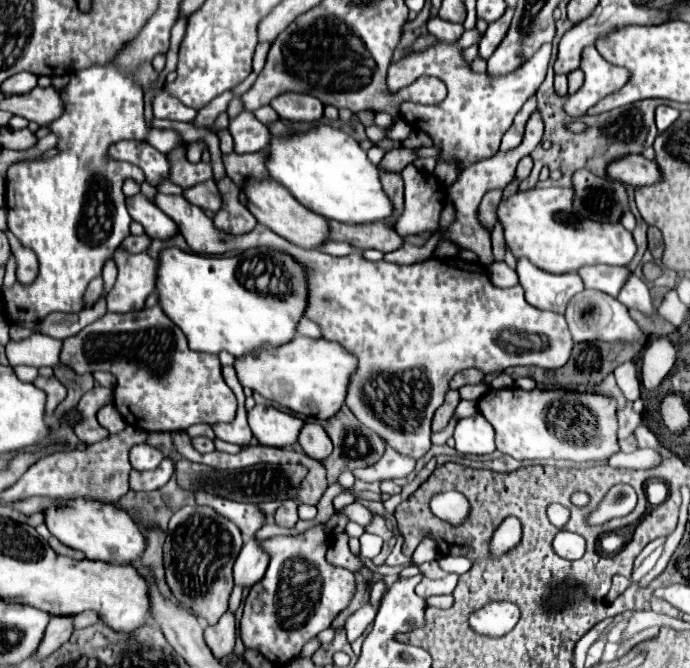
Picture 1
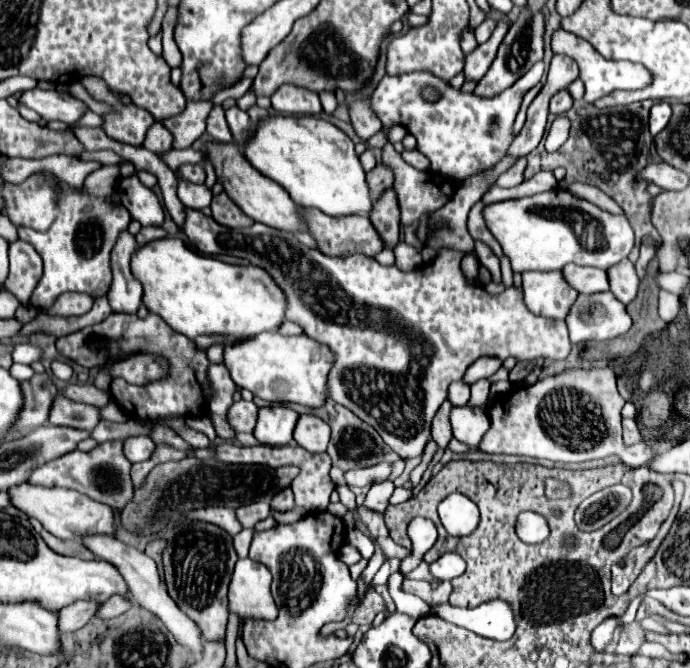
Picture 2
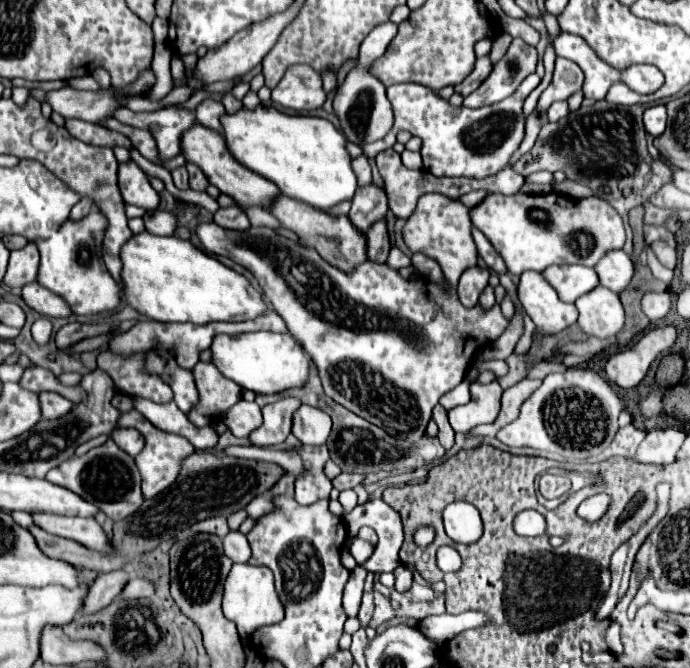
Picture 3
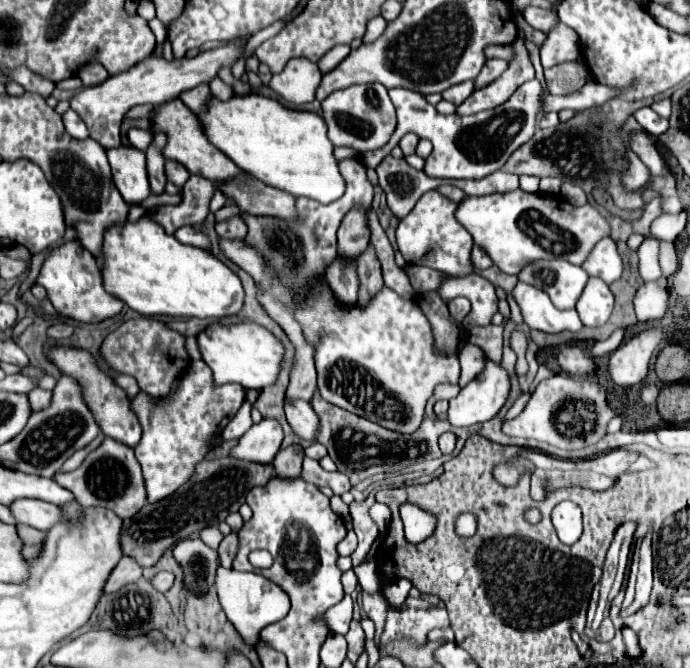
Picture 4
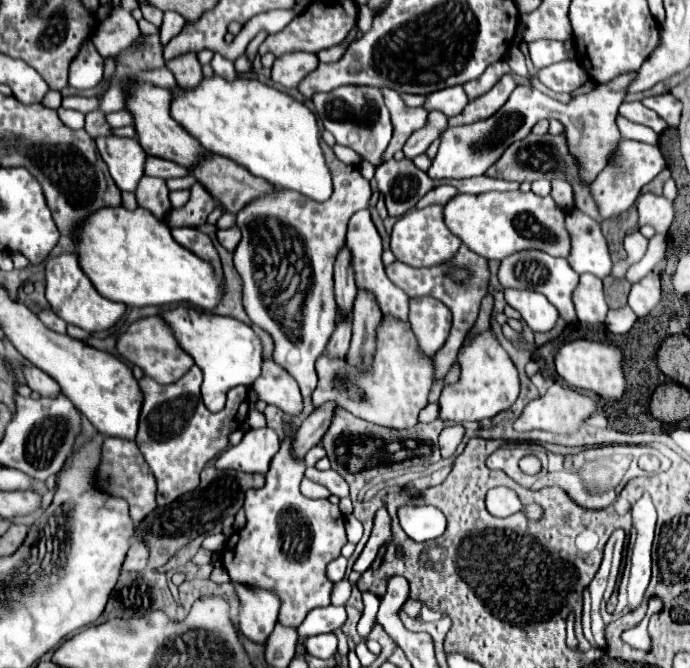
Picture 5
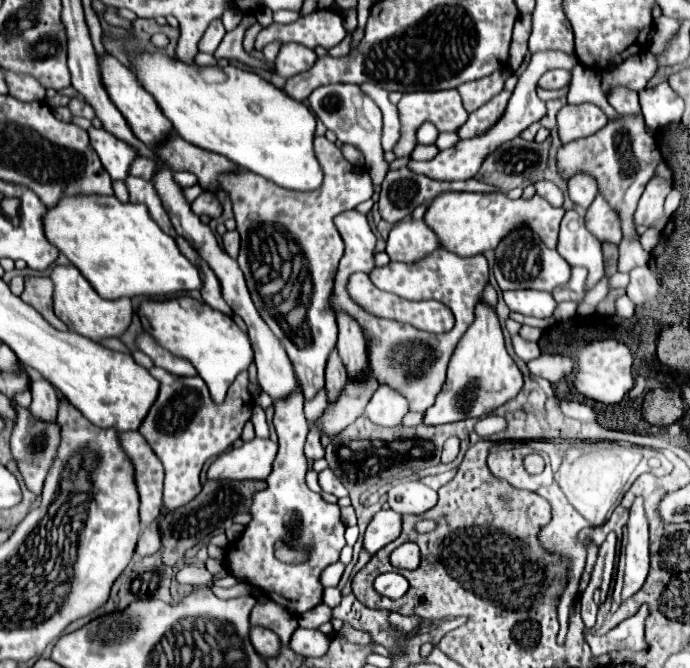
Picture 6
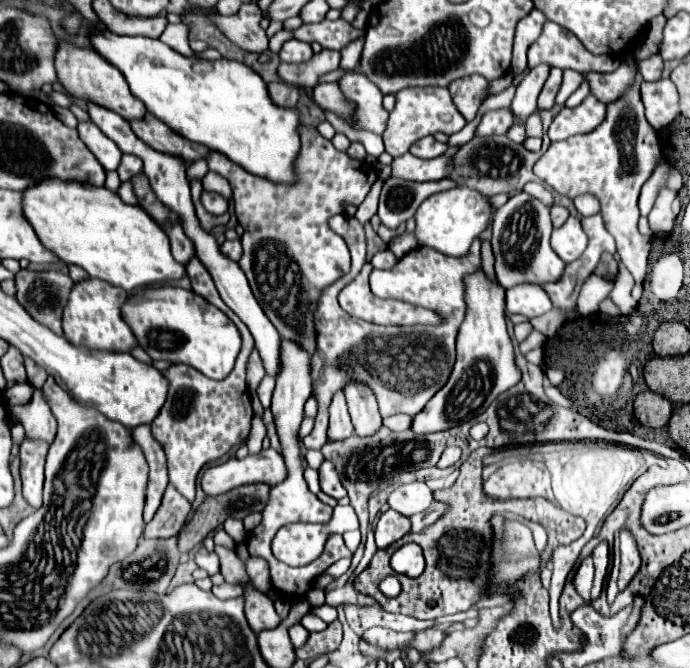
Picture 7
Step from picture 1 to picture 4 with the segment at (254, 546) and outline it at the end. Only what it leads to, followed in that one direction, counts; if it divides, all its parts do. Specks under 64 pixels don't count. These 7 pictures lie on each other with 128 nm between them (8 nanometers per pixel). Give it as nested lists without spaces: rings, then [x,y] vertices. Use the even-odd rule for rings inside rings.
[[[219,566],[216,570],[215,585],[220,604],[222,604],[228,620],[234,624],[234,628],[240,632],[240,636],[244,638],[246,644],[256,644],[260,638],[260,630],[276,620],[282,620],[290,610],[288,594],[280,586],[276,586],[274,582],[266,580],[260,574],[236,572],[236,570],[226,570]]]

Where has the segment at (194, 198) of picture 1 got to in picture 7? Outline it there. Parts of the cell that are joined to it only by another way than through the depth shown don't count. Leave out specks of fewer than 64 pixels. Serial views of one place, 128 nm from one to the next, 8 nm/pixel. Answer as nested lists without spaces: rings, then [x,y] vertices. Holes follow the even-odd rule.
[[[124,154],[116,172],[118,172],[118,176],[120,176],[122,182],[128,182],[132,176],[136,176],[136,174],[142,172],[142,160],[138,156]]]

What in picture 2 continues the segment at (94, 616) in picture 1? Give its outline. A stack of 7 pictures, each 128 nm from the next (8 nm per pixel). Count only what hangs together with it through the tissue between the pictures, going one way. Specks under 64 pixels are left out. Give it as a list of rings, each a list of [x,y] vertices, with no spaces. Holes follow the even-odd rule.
[[[112,596],[112,598],[108,598],[100,606],[100,610],[98,610],[96,616],[100,616],[100,618],[116,618],[122,612],[126,612],[128,608],[132,608],[132,604],[134,604],[134,600],[130,600],[128,596]]]

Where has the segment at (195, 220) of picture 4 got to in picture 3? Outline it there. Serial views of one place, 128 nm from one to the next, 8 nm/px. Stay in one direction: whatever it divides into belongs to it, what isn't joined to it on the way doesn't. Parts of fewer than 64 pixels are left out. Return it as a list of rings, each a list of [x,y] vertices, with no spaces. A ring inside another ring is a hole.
[[[186,164],[188,172],[190,172],[190,190],[206,190],[210,186],[208,178],[204,176],[204,172],[200,172],[198,168],[194,168],[192,164]],[[155,210],[145,213],[143,216],[145,229],[152,234],[160,236],[172,236],[177,228],[177,220],[174,212]]]

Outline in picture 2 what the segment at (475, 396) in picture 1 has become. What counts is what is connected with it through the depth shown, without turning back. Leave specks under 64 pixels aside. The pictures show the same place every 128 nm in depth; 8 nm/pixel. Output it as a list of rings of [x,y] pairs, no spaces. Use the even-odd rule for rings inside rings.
[[[452,382],[448,388],[448,400],[454,406],[464,406],[470,400],[470,386],[466,382]]]

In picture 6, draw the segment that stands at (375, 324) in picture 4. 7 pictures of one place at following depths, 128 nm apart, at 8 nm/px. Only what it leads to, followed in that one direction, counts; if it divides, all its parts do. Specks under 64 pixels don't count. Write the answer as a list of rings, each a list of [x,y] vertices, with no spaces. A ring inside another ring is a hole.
[[[380,386],[366,406],[366,416],[380,426],[398,426],[408,412],[408,402],[400,392],[392,392],[388,386]],[[322,390],[314,400],[306,400],[306,404],[304,404],[308,424],[314,426],[314,422],[324,414],[324,410],[326,410],[326,396],[324,396],[324,390]]]

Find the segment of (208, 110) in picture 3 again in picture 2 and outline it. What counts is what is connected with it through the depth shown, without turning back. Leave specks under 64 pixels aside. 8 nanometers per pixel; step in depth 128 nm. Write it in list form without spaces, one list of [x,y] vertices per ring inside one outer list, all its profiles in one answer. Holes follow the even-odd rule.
[[[214,106],[206,118],[206,134],[218,142],[234,142],[232,132],[226,124],[224,118],[224,108],[222,106]]]

